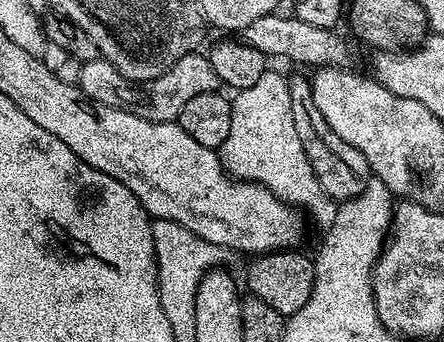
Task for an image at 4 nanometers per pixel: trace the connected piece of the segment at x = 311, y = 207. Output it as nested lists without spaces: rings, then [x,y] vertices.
[[[267,69],[256,85],[248,85],[248,89],[233,96],[230,108],[232,126],[220,149],[223,171],[233,179],[243,179],[245,183],[259,183],[292,207],[306,213],[311,211],[322,229],[329,229],[332,221],[336,221],[340,207],[324,193],[316,173],[312,173],[304,145],[300,145],[296,121],[292,119],[292,97],[287,76]]]

